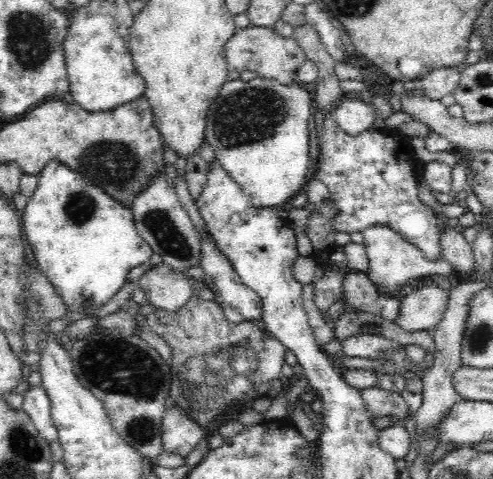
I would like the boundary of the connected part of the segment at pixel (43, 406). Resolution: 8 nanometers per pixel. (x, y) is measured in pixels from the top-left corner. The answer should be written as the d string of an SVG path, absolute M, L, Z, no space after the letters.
M31 386L23 392L23 409L32 419L42 438L45 438L49 444L59 440L57 428L51 417L51 402L44 387Z

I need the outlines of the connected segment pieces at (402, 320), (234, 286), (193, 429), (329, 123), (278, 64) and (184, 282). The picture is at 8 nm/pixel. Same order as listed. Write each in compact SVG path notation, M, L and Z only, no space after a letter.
M436 282L424 284L403 297L395 324L404 332L432 330L442 320L448 301L449 292Z
M197 229L197 236L200 236L200 241L203 242L204 268L202 270L209 275L208 278L216 286L224 304L230 304L246 321L261 320L264 310L257 292L240 282L236 271L230 267L229 261L217 248L212 234L208 233L207 238L206 235L200 235L200 233Z
M177 406L165 407L162 422L163 452L173 452L186 458L196 448L204 432L202 427L184 414L184 410Z
M332 113L324 117L322 134L319 136L319 158L316 179L328 188L329 198L337 207L337 216L330 220L333 229L341 233L362 233L370 227L384 224L397 235L414 244L429 260L438 263L444 260L443 246L440 245L440 228L437 216L432 209L418 198L418 176L416 174L416 157L410 146L410 136L398 129L365 129L362 133L352 136L344 132L333 118Z
M252 25L236 29L224 50L230 70L237 70L239 73L251 70L262 79L274 79L288 86L299 82L297 72L300 65L307 61L306 53L293 36L282 37L273 29Z
M166 265L148 269L137 284L144 290L149 304L167 312L177 312L195 296L193 279Z

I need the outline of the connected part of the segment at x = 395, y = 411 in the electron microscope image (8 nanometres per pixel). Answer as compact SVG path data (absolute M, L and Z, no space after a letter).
M379 386L361 390L361 397L365 410L375 417L395 416L402 423L412 413L402 395L382 390Z

